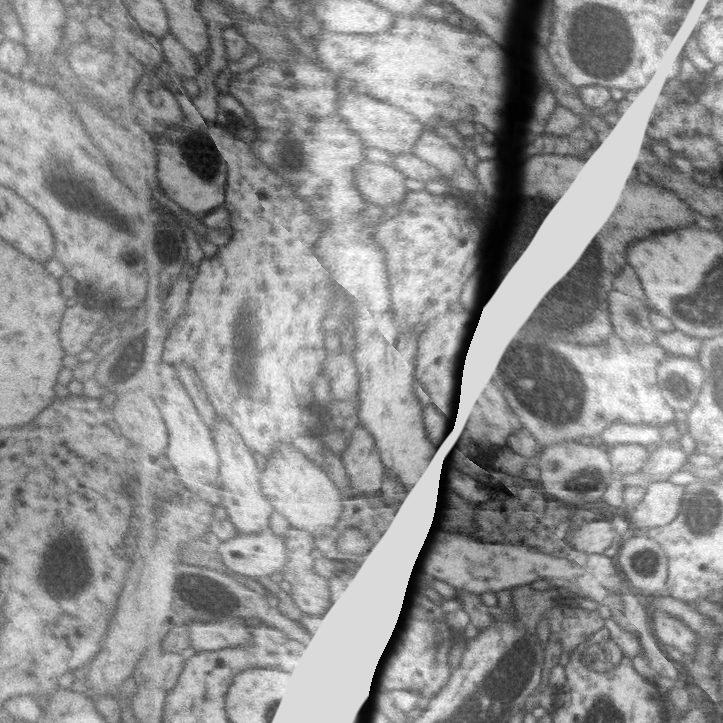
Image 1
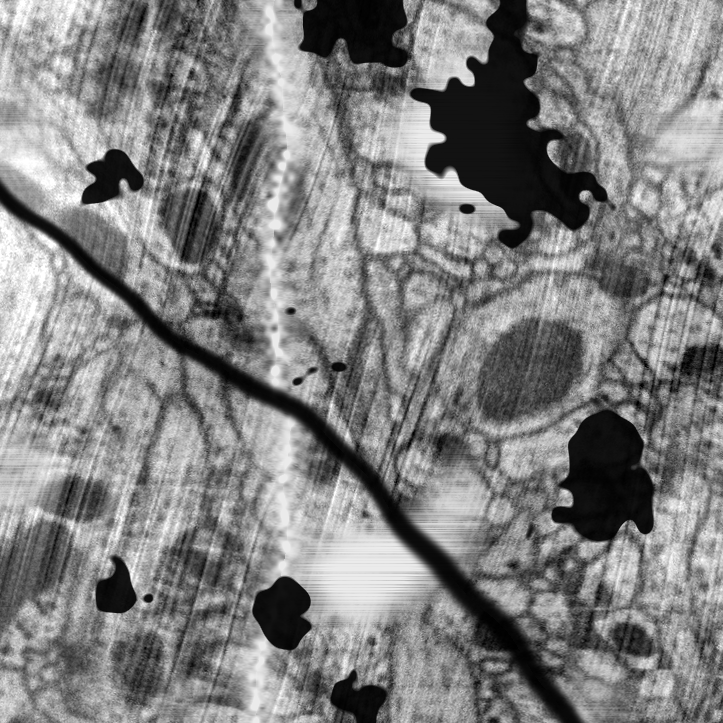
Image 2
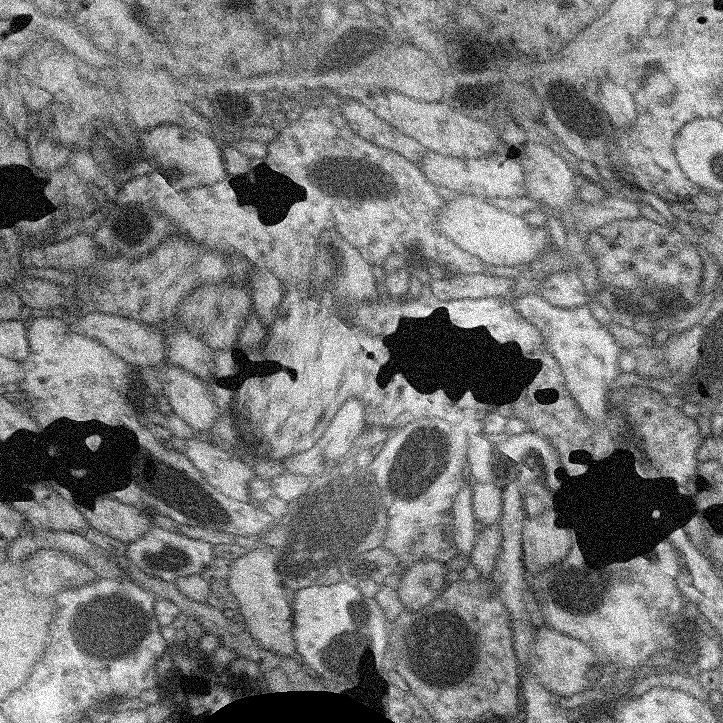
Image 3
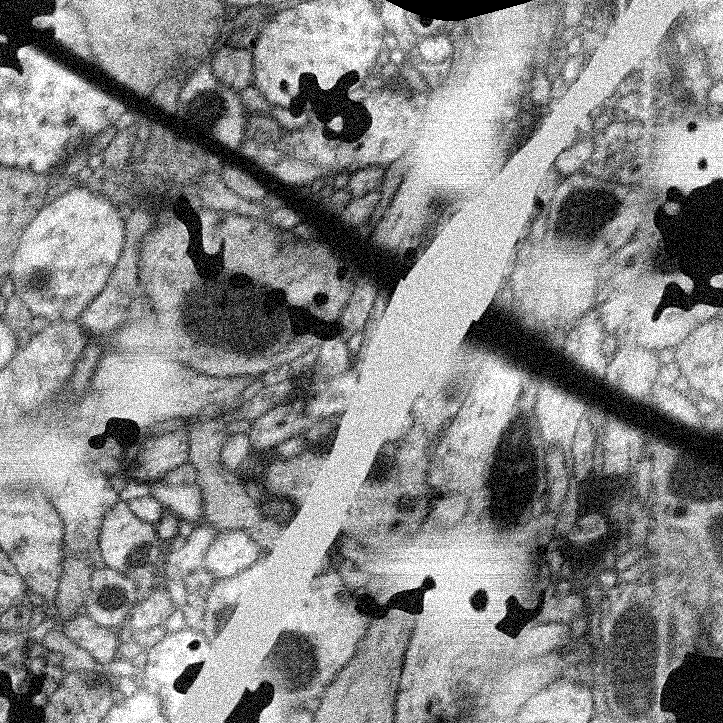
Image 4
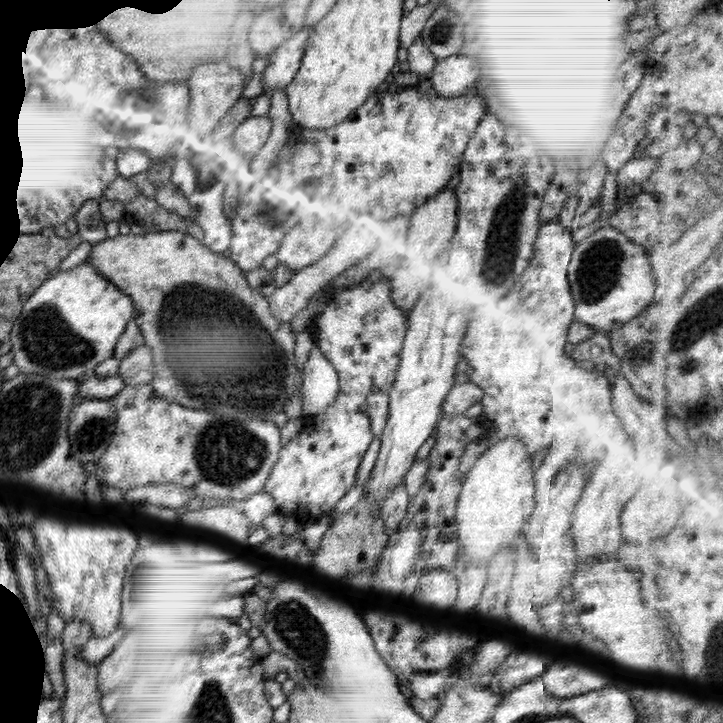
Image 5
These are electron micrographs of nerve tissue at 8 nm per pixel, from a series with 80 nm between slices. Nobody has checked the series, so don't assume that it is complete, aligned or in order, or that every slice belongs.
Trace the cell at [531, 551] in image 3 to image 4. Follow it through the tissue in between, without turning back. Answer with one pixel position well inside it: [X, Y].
[126, 545]

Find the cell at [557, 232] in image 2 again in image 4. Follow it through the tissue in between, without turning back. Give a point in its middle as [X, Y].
[242, 181]

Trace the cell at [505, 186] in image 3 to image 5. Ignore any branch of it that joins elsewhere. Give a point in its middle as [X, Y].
[549, 562]

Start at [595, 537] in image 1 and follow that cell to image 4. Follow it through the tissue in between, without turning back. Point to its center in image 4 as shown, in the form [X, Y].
[228, 553]

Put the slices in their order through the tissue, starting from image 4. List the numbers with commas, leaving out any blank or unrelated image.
4, 2, 5, 1, 3

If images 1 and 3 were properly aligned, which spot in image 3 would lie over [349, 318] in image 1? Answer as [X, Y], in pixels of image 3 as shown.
[358, 278]

